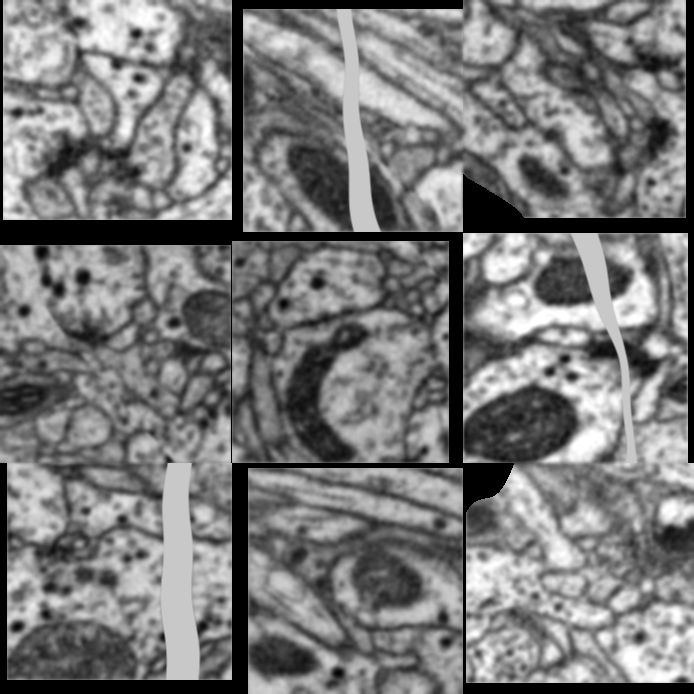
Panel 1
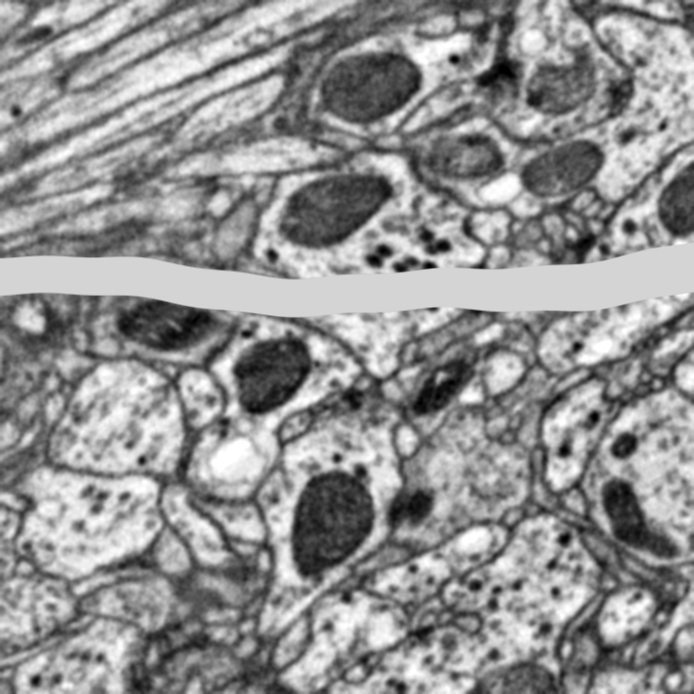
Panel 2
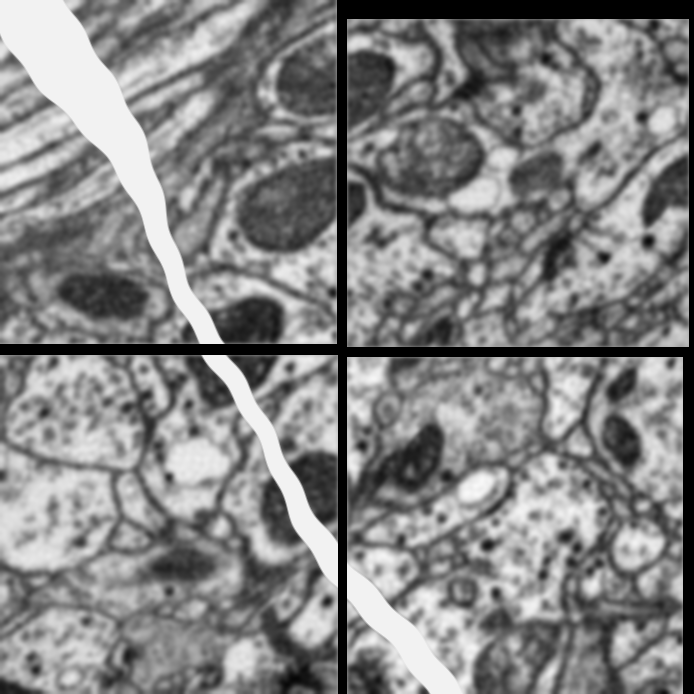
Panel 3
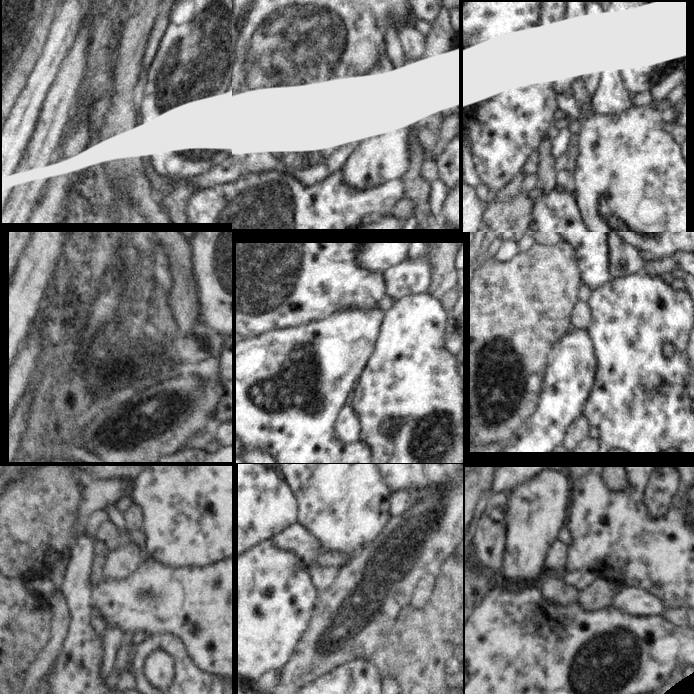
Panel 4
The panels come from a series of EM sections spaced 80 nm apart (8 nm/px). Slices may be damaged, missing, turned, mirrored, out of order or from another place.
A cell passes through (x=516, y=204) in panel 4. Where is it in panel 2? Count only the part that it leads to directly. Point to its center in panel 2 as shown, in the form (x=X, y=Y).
(x=527, y=434)

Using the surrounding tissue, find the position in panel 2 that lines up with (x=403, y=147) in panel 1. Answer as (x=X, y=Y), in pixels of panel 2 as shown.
(x=230, y=230)

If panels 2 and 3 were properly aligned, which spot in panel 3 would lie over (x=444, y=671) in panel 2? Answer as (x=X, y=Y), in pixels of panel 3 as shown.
(x=453, y=621)

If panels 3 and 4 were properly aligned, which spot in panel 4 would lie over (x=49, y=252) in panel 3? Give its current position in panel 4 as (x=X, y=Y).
(x=103, y=402)

